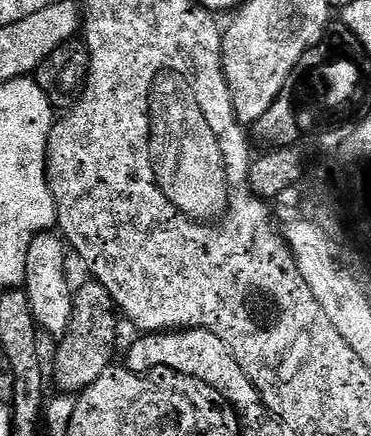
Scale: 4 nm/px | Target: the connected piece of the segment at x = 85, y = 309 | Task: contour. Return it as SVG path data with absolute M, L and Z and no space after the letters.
M87 279L87 284L77 285L74 292L74 313L65 336L61 337L58 353L54 356L54 384L59 393L80 394L104 370L112 367L114 339L118 336L118 320L114 300L108 290L97 280Z

